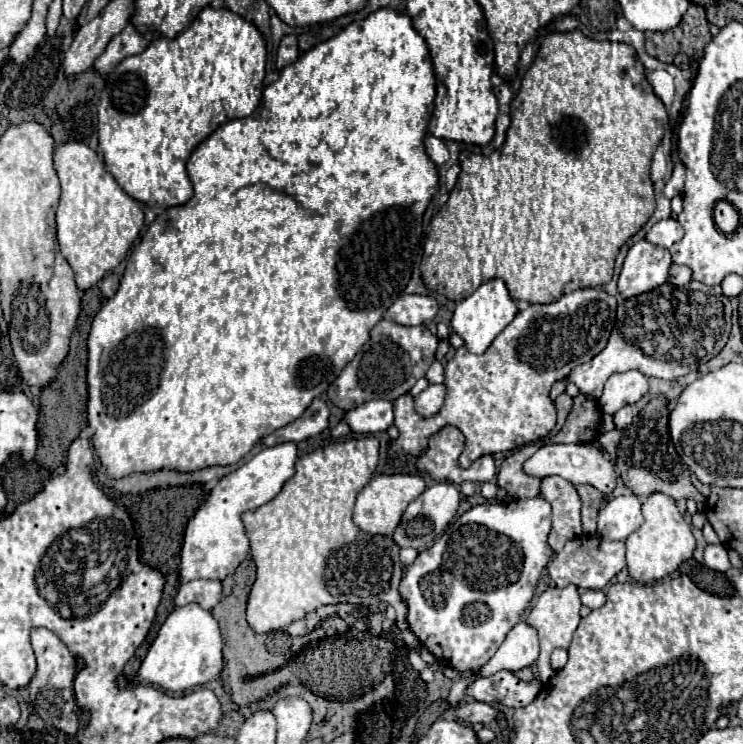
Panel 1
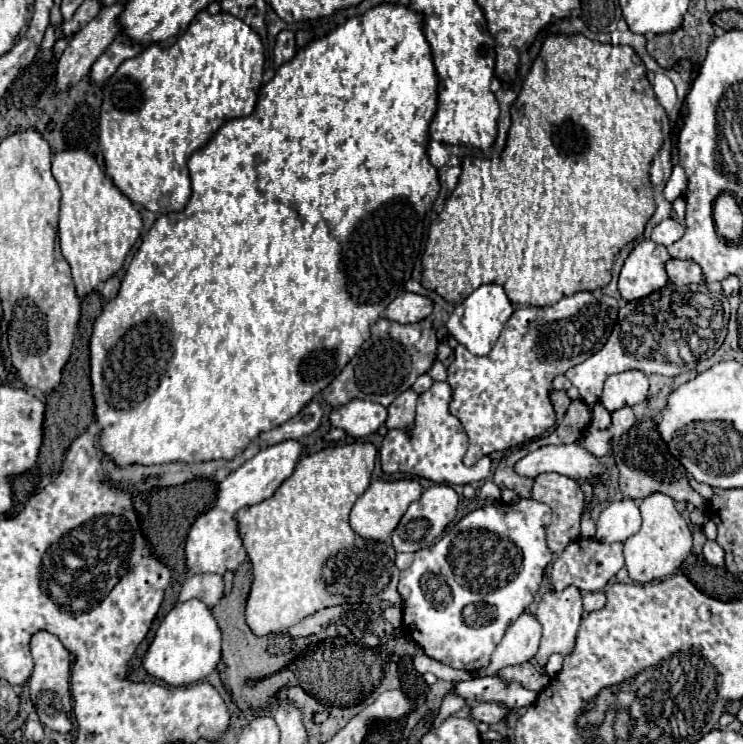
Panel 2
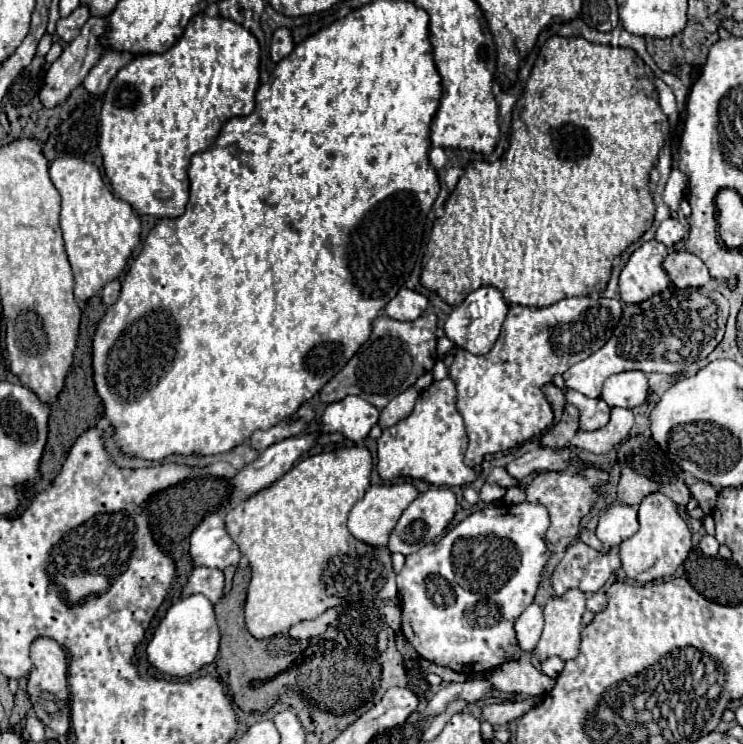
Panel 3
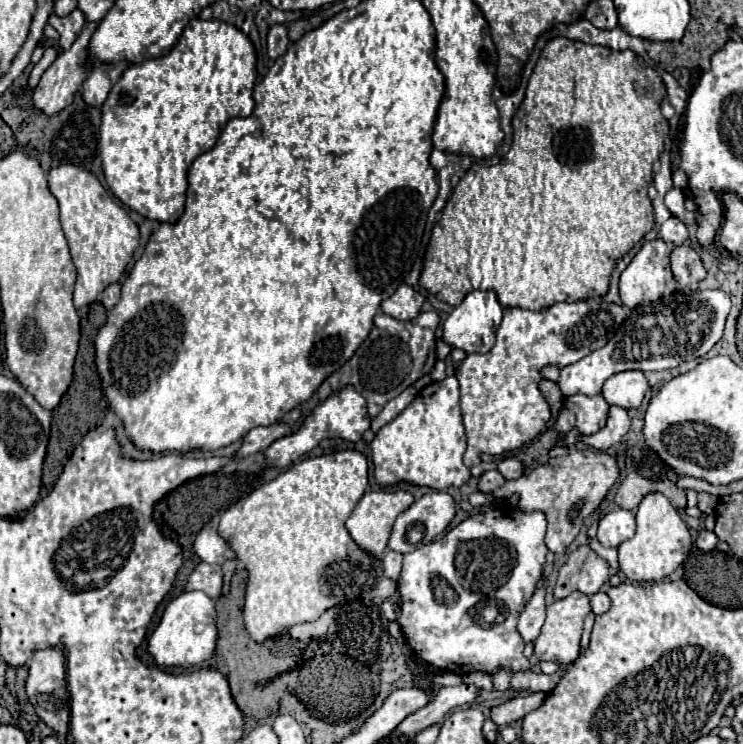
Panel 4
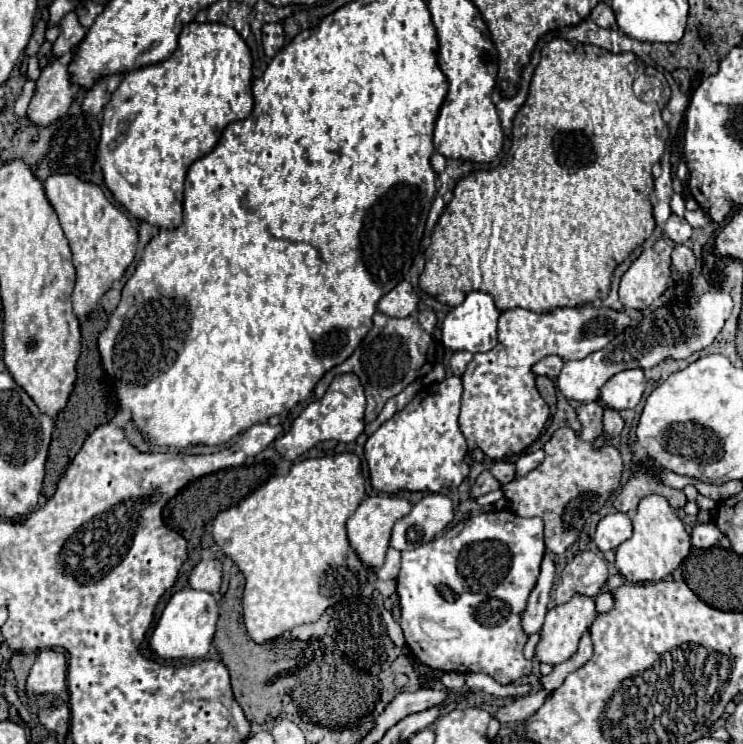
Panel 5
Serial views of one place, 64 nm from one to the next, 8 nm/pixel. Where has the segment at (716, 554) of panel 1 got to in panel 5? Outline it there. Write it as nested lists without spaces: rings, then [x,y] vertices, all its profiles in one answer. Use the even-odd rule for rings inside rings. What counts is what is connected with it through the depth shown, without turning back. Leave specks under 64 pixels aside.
[[[698,522],[690,534],[690,542],[694,548],[710,548],[718,544],[720,538],[722,538],[722,532],[714,522]]]

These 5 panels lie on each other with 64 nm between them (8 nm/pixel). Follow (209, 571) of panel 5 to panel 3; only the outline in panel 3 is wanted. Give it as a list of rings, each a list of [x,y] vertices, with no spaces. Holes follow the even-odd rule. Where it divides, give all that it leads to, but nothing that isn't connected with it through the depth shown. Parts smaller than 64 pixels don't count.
[[[196,566],[184,586],[182,596],[200,592],[200,594],[208,596],[208,600],[212,600],[212,604],[216,604],[222,598],[222,590],[224,590],[224,574],[218,568]]]

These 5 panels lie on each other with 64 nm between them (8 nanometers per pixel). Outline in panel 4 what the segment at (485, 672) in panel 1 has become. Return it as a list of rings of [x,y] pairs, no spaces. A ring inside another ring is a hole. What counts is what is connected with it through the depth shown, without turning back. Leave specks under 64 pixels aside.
[[[538,586],[518,620],[518,632],[522,634],[524,642],[532,642],[540,634],[540,628],[544,624],[544,610],[546,610],[546,586]]]

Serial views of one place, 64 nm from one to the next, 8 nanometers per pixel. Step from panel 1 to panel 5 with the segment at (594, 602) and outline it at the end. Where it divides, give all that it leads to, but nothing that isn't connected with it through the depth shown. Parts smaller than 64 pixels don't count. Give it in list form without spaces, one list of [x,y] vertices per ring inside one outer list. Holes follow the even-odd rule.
[[[600,592],[594,598],[594,602],[596,602],[596,610],[598,612],[610,612],[612,606],[614,606],[614,600],[612,600],[612,594],[610,592]]]

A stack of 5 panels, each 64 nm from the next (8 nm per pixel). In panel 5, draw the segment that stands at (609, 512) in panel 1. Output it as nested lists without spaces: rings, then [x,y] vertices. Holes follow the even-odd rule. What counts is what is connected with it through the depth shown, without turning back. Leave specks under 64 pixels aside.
[[[614,512],[614,514],[606,514],[598,522],[594,542],[602,552],[606,552],[606,550],[616,550],[630,536],[632,536],[632,522],[628,514]]]

